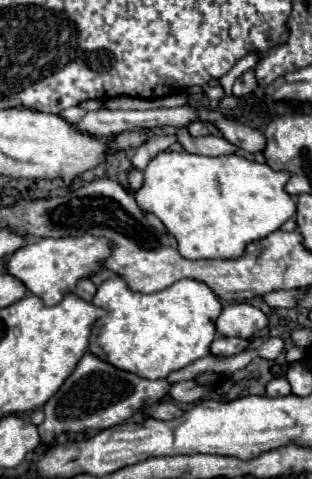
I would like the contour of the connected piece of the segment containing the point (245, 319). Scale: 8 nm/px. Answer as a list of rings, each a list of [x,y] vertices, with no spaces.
[[[234,302],[226,306],[216,320],[216,332],[220,336],[236,336],[236,338],[250,338],[256,330],[262,330],[268,324],[268,318],[262,310]]]

